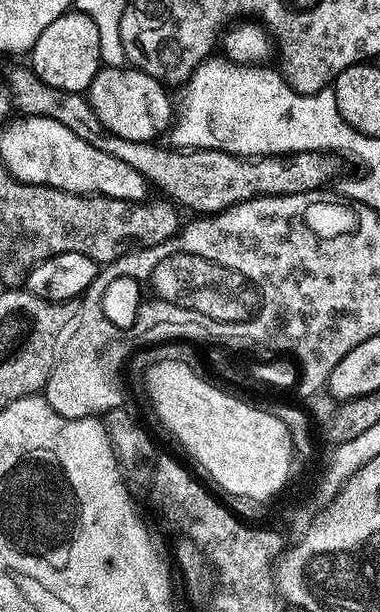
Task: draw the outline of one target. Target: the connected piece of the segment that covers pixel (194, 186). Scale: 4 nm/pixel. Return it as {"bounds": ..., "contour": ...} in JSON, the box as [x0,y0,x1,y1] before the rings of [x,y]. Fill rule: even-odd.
{"bounds":[145,149,330,216],"contour":[[[190,149],[188,152],[174,152],[171,160],[162,156],[149,161],[145,177],[156,189],[158,186],[163,193],[170,194],[170,196],[165,196],[172,199],[174,203],[182,207],[183,205],[190,206],[191,209],[198,210],[198,215],[209,216],[220,214],[221,211],[233,206],[236,202],[246,202],[252,198],[259,198],[262,194],[287,196],[288,194],[307,194],[318,191],[321,188],[319,186],[329,176],[329,158],[330,155],[325,152],[299,151],[296,154],[258,157],[254,160],[252,157],[240,158],[222,151]]]}

